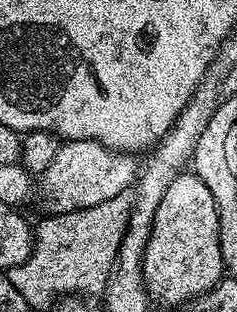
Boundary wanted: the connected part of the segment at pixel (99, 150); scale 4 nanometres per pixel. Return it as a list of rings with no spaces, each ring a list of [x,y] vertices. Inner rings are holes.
[[[68,140],[60,143],[57,158],[53,158],[49,170],[45,170],[41,177],[43,196],[52,213],[76,212],[89,206],[97,206],[101,202],[109,202],[109,198],[117,198],[117,194],[128,191],[137,180],[136,157],[129,152],[114,152],[96,140]]]

